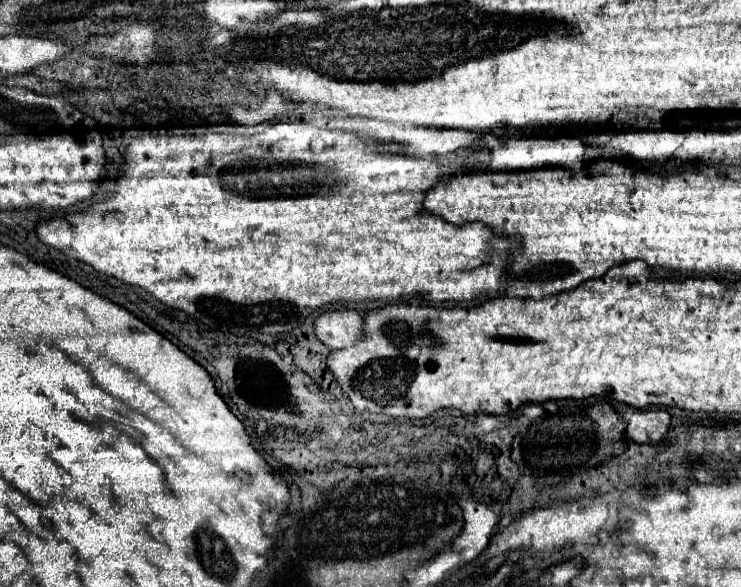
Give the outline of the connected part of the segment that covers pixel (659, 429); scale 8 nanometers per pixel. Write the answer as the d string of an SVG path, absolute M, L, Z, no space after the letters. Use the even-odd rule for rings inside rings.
M629 409L623 413L627 419L627 437L635 443L659 443L671 427L671 415L663 409Z

